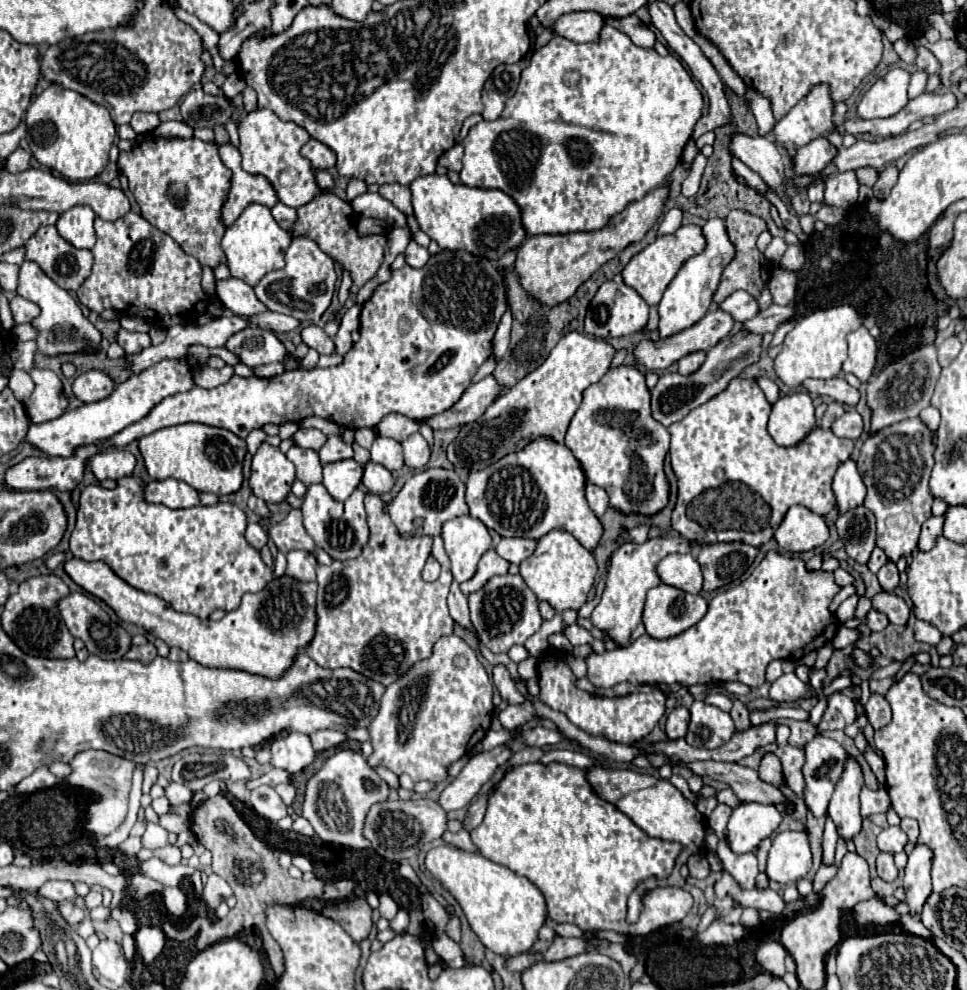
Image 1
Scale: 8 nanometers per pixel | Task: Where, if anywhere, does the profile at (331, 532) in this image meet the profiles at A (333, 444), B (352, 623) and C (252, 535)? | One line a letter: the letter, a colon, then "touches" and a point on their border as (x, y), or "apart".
A: apart
B: touches (368, 536)
C: apart

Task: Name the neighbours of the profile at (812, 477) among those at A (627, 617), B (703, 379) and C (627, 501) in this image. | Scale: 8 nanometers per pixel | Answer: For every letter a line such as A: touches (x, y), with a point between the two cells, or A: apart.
A: touches (686, 537)
B: touches (705, 401)
C: touches (669, 438)

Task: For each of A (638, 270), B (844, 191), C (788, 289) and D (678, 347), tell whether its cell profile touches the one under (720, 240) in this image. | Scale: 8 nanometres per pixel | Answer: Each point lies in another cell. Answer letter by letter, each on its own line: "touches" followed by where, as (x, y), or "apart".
A: touches (683, 263)
B: apart
C: apart
D: touches (688, 326)

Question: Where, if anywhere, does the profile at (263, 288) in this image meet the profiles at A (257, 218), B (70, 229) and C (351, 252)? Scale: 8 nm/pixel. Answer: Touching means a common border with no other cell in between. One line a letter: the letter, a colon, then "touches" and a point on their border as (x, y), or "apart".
A: touches (277, 269)
B: apart
C: touches (316, 245)

